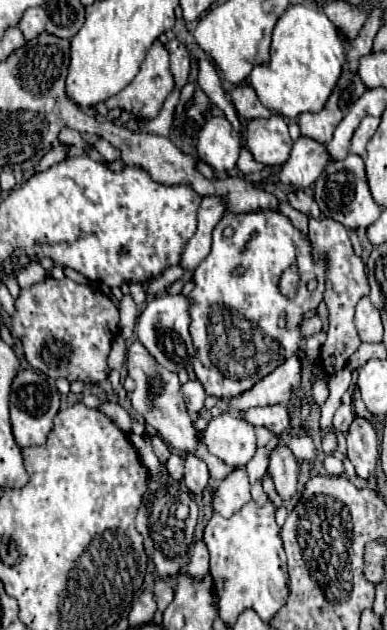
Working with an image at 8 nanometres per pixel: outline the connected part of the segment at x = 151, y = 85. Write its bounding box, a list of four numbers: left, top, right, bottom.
[113,41,175,119]

